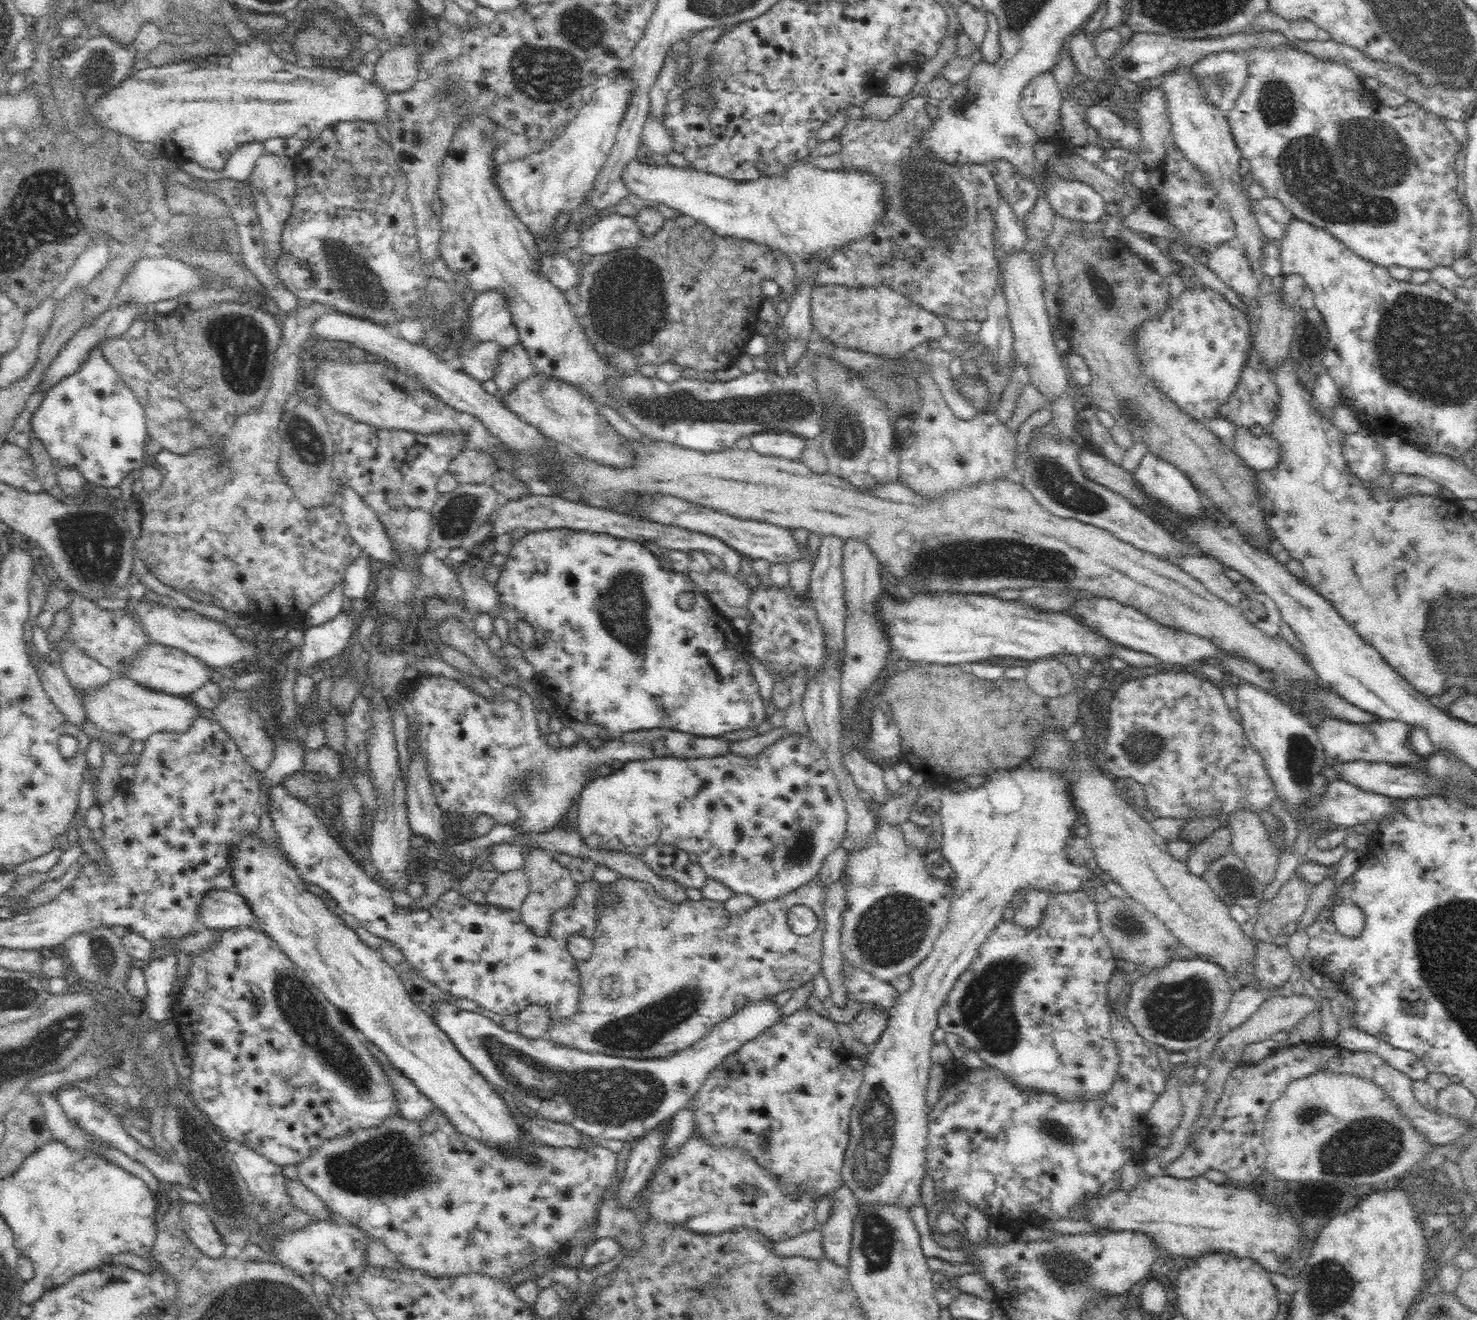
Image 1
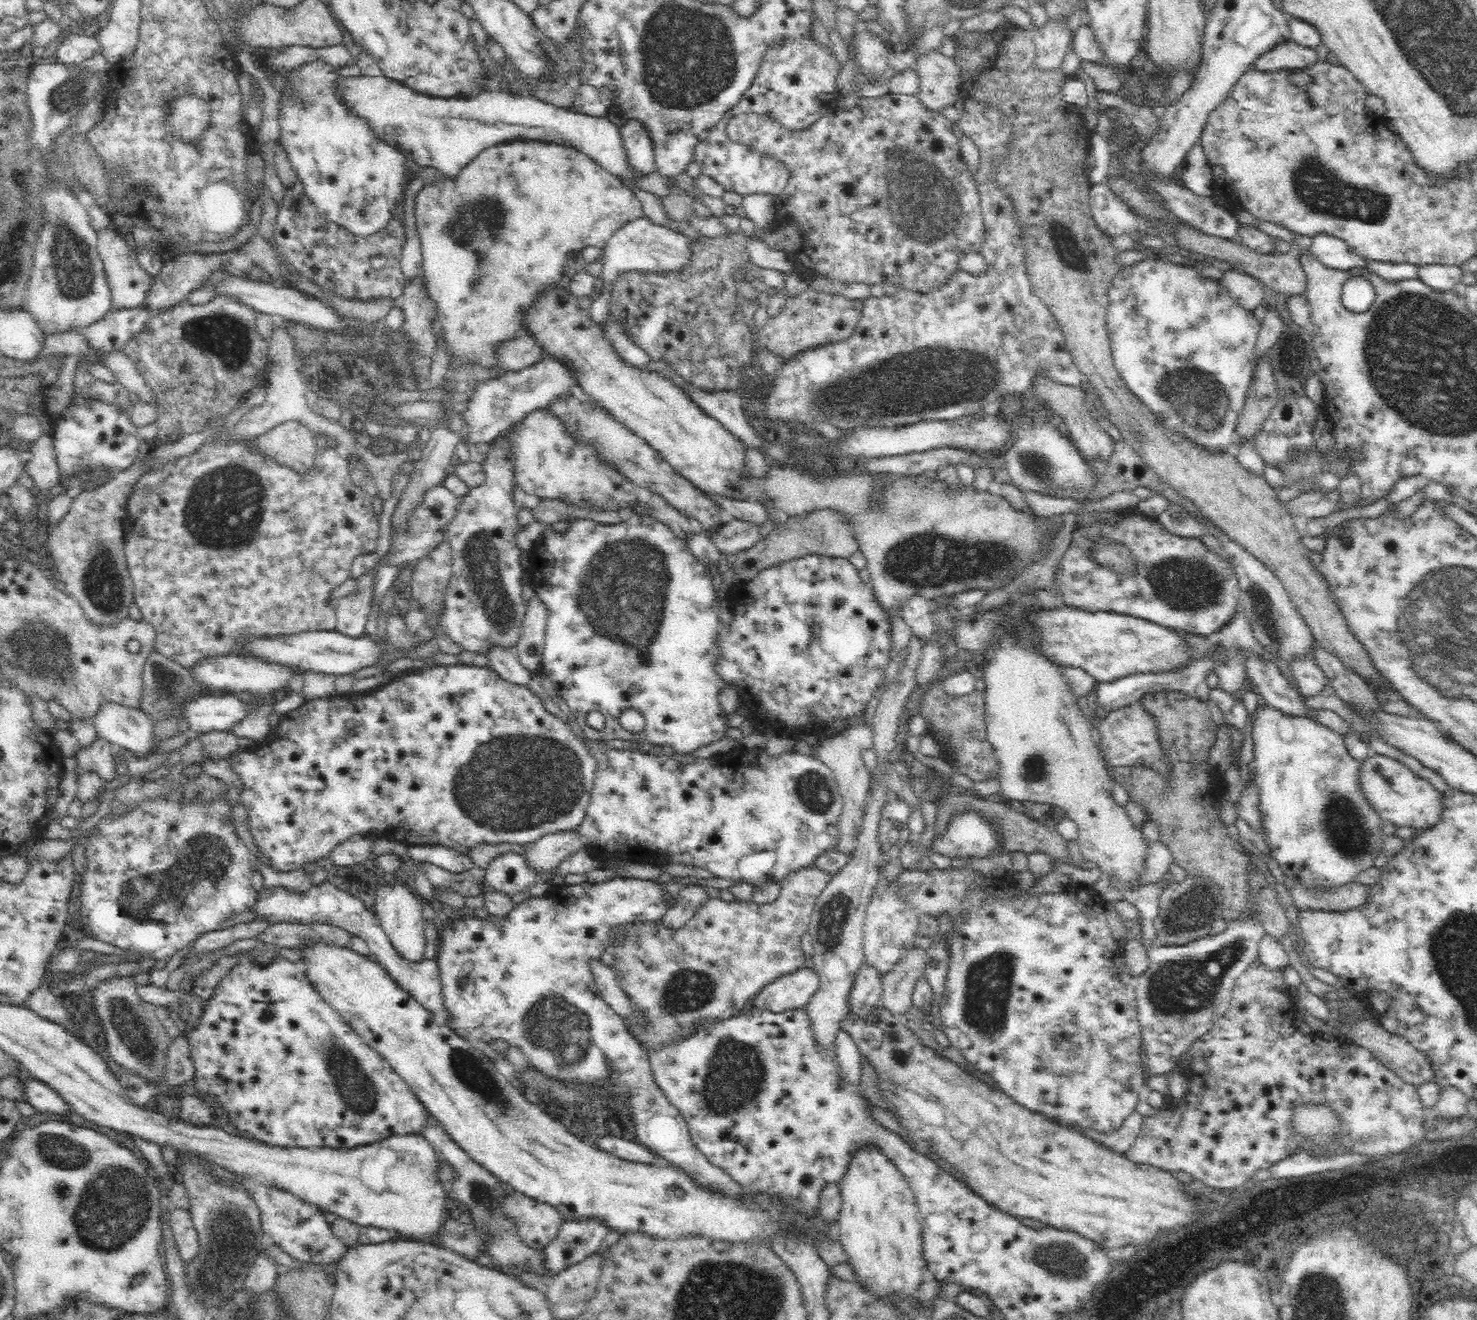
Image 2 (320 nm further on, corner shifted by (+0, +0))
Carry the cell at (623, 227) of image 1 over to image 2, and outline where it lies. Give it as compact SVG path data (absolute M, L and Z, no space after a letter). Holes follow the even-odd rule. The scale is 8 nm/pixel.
M646 216L626 222L621 228L615 229L606 240L601 250L601 275L603 280L610 282L618 273L628 270L674 270L688 262L690 247L686 237L666 226L660 226Z

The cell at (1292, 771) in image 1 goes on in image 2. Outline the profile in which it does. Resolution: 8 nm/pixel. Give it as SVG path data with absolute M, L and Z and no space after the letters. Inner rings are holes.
M1266 704L1258 708L1256 705L1251 736L1254 751L1253 763L1255 766L1254 784L1256 784L1259 792L1260 806L1264 815L1263 823L1268 842L1270 842L1272 857L1277 860L1281 870L1292 880L1311 884L1312 887L1336 887L1338 884L1354 880L1357 873L1361 873L1368 866L1372 866L1374 859L1383 854L1380 843L1382 832L1379 828L1382 822L1378 815L1372 811L1372 807L1362 800L1362 791L1358 787L1358 768L1360 768L1361 762L1348 754L1344 745L1344 738L1332 732L1326 725L1316 723L1314 719L1284 714L1281 710Z

